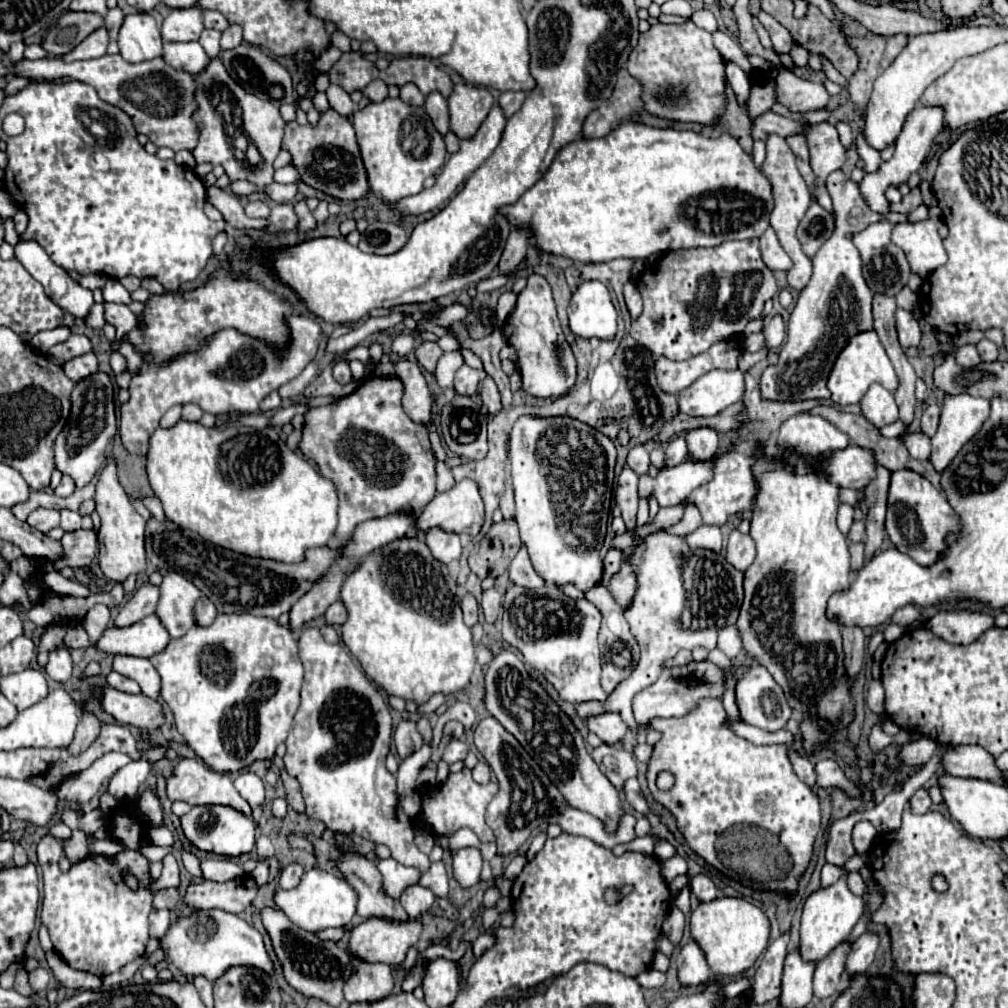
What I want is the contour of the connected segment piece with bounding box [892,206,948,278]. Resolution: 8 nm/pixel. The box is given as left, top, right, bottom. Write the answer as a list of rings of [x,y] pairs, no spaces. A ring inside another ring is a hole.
[[[938,206],[930,210],[928,218],[922,222],[898,222],[892,230],[892,242],[898,244],[910,266],[922,278],[928,278],[938,266],[942,266],[948,256],[938,234],[940,210]]]

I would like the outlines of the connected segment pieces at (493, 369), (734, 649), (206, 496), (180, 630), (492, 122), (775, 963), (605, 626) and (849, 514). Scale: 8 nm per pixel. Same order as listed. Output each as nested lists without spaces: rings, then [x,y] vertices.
[[[456,322],[452,324],[452,332],[454,336],[458,338],[460,346],[464,348],[470,348],[482,362],[484,362],[484,370],[486,374],[490,374],[496,384],[498,384],[498,390],[500,390],[500,396],[502,396],[502,406],[504,408],[510,408],[512,406],[512,392],[510,392],[510,382],[508,382],[508,376],[502,372],[500,368],[500,358],[498,358],[498,352],[500,348],[506,344],[506,338],[502,334],[502,326],[500,328],[494,328],[486,338],[482,340],[472,340],[466,332],[466,326],[462,322]]]
[[[734,624],[720,630],[718,648],[720,648],[728,658],[736,658],[736,656],[742,652],[742,638],[740,638],[738,628],[736,628]]]
[[[180,418],[172,428],[158,426],[150,436],[146,472],[168,520],[238,554],[278,562],[300,562],[306,548],[326,546],[336,530],[336,486],[320,476],[302,456],[292,452],[272,426],[262,430],[228,426],[220,430],[218,426],[206,428],[184,418]]]
[[[168,572],[160,584],[160,602],[156,614],[166,626],[170,638],[182,638],[194,624],[194,606],[202,592],[182,574]]]
[[[494,104],[494,108],[490,110],[488,118],[486,118],[486,120],[484,120],[484,124],[480,126],[480,130],[478,130],[472,138],[462,140],[460,150],[458,150],[456,154],[452,154],[450,162],[448,162],[448,164],[444,166],[444,170],[438,174],[436,184],[434,184],[430,190],[424,190],[424,192],[420,192],[420,194],[414,194],[414,196],[408,196],[408,198],[402,198],[400,202],[392,204],[392,208],[400,210],[402,214],[422,214],[422,212],[434,210],[434,208],[438,208],[440,204],[448,202],[448,200],[450,200],[450,196],[456,192],[456,188],[458,188],[466,178],[470,178],[470,174],[472,174],[472,172],[474,172],[474,170],[476,170],[484,160],[488,160],[488,158],[492,156],[494,148],[498,146],[498,142],[500,142],[500,138],[502,138],[504,126],[506,126],[504,110],[502,110],[498,104]]]
[[[788,934],[774,940],[766,948],[764,960],[760,962],[760,966],[756,968],[756,974],[754,974],[752,992],[754,992],[756,1004],[764,1004],[764,1002],[780,996],[782,964],[784,964],[784,958],[786,958],[786,944],[788,944]]]
[[[598,584],[590,590],[586,590],[586,598],[600,608],[602,612],[602,628],[600,628],[600,652],[602,652],[602,690],[606,694],[612,694],[618,686],[618,682],[624,682],[632,672],[634,666],[638,666],[638,658],[640,658],[640,648],[636,638],[630,634],[628,622],[624,618],[624,610],[618,606],[618,602],[614,602],[614,598],[610,596],[610,592]]]
[[[842,504],[838,510],[838,528],[842,530],[842,534],[848,534],[852,524],[854,524],[854,508],[848,504]]]

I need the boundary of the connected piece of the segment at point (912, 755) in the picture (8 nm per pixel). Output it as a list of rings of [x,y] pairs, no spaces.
[[[920,736],[916,742],[902,746],[900,760],[904,764],[910,764],[910,766],[922,766],[930,760],[930,756],[934,754],[934,748],[936,748],[934,740],[926,738],[926,736]]]

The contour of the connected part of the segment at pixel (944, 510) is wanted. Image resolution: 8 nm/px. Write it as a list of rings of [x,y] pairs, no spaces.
[[[898,470],[890,478],[890,492],[888,492],[888,512],[886,512],[886,532],[892,544],[914,558],[920,566],[932,566],[946,556],[950,550],[948,536],[960,534],[962,522],[946,496],[942,496],[926,478],[912,470]]]

